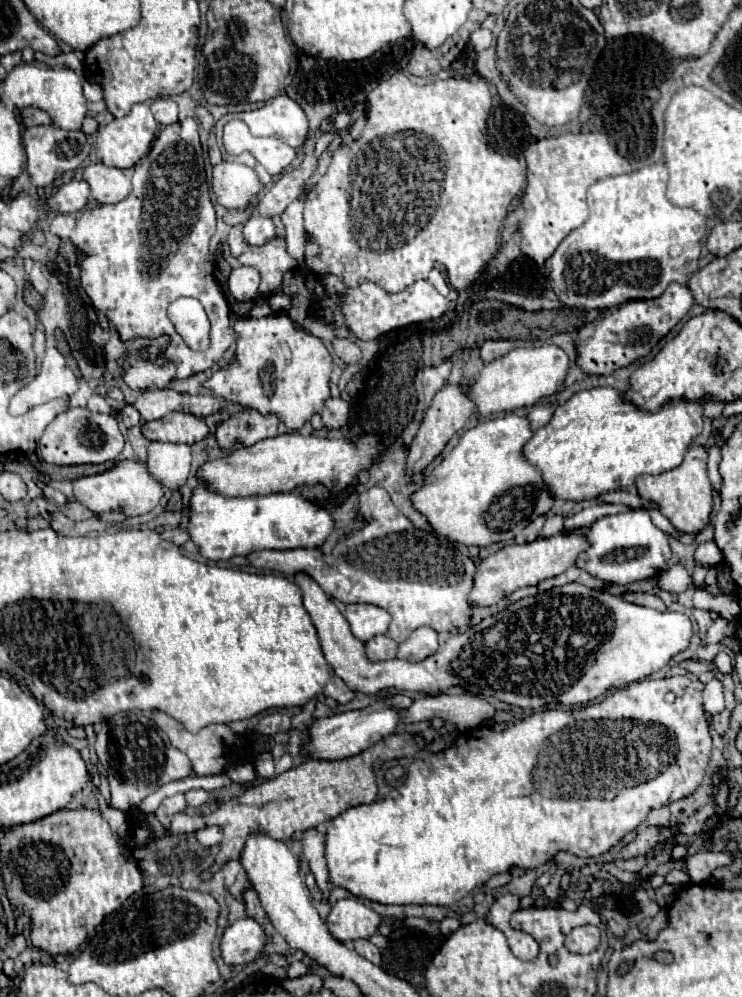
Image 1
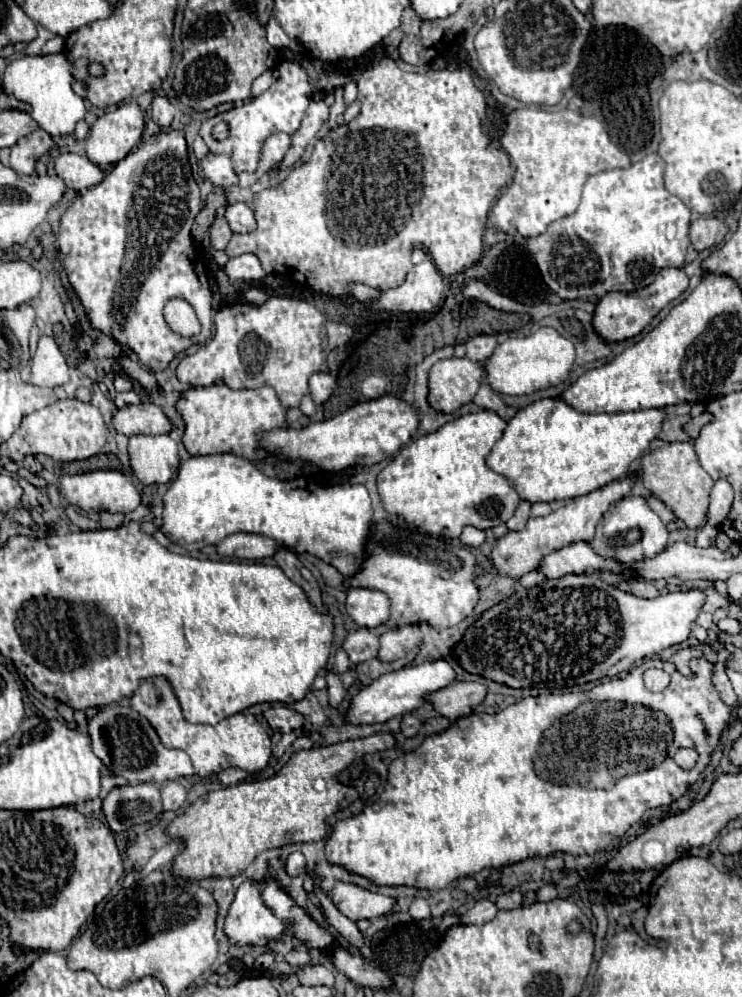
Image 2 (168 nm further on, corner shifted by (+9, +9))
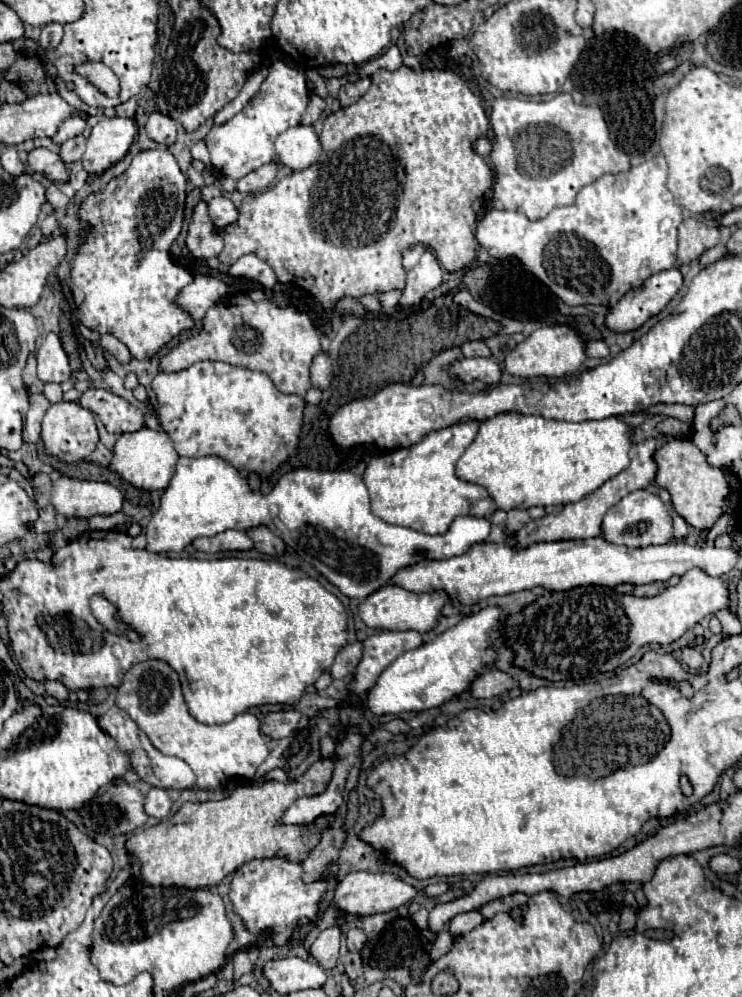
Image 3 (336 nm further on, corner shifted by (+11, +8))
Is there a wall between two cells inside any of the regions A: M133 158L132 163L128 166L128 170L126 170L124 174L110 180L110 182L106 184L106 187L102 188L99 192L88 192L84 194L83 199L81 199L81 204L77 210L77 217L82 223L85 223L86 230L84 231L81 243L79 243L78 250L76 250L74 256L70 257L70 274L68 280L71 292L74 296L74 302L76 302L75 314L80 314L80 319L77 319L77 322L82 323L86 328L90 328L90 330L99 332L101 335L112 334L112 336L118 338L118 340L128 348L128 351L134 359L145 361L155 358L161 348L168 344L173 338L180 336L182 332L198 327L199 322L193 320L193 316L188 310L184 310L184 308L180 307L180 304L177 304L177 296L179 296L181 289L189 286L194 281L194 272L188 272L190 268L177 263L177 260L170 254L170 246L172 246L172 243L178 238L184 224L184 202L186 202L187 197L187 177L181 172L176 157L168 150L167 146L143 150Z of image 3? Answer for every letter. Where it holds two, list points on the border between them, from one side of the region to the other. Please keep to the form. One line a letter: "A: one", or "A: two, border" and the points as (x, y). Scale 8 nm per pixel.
A: one

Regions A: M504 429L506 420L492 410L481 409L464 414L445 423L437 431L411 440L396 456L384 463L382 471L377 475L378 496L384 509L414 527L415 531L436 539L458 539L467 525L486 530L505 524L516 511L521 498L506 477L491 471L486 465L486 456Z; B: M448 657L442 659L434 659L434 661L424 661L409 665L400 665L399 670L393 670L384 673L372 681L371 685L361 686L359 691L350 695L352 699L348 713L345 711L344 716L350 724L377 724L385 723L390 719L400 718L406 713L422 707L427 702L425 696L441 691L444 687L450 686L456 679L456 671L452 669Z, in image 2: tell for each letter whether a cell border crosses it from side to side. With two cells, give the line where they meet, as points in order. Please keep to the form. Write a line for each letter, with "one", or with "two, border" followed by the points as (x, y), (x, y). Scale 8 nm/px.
A: one
B: one

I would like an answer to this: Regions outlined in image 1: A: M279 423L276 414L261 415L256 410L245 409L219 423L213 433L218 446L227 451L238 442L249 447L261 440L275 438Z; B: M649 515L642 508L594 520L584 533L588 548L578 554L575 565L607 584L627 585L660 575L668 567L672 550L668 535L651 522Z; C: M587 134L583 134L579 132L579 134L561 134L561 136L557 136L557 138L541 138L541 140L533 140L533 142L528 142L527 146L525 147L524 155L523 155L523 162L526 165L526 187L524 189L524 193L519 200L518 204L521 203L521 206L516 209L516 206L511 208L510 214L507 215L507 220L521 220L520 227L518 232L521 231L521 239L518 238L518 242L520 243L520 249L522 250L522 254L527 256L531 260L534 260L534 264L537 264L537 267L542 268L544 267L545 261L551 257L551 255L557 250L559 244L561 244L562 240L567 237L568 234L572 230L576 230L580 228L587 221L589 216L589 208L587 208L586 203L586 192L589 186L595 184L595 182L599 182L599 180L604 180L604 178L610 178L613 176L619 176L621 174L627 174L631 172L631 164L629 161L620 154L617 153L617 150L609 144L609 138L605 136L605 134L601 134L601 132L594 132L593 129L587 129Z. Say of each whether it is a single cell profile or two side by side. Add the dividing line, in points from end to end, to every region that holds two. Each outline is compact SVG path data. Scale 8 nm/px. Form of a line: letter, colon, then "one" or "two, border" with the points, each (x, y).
A: one
B: one
C: one

